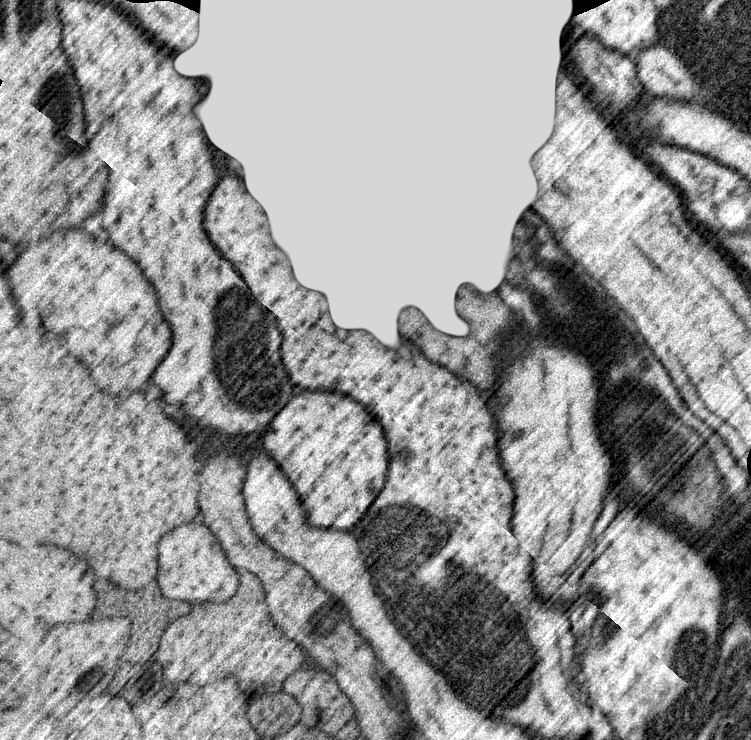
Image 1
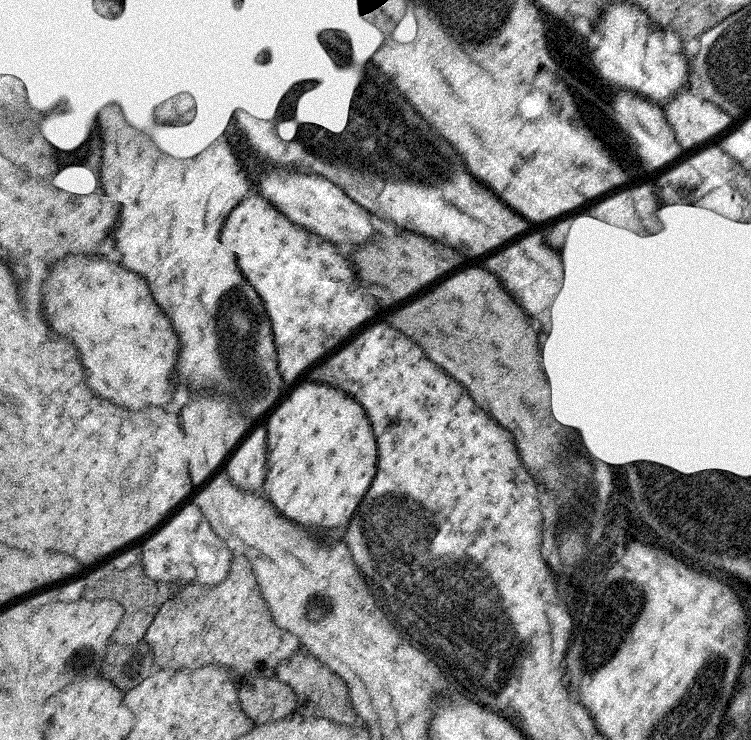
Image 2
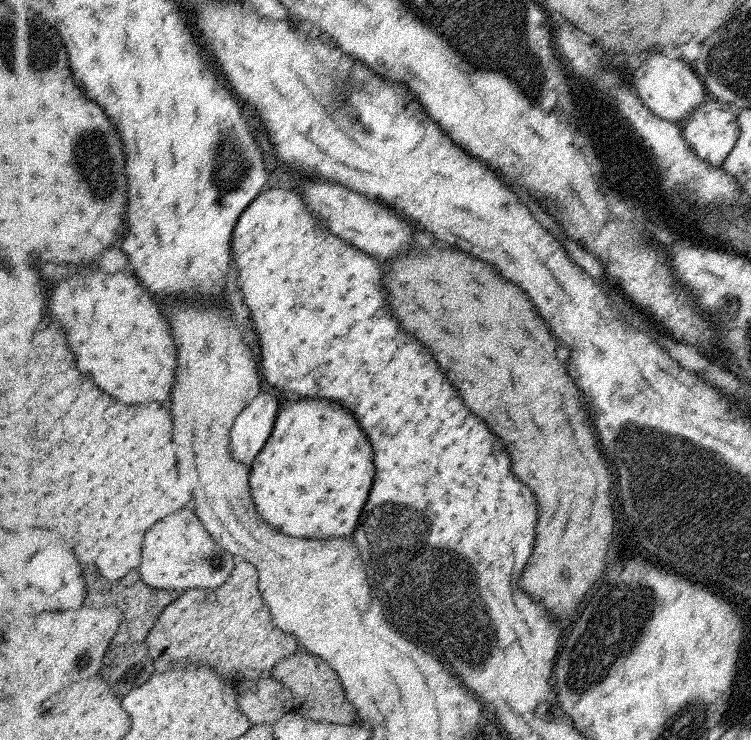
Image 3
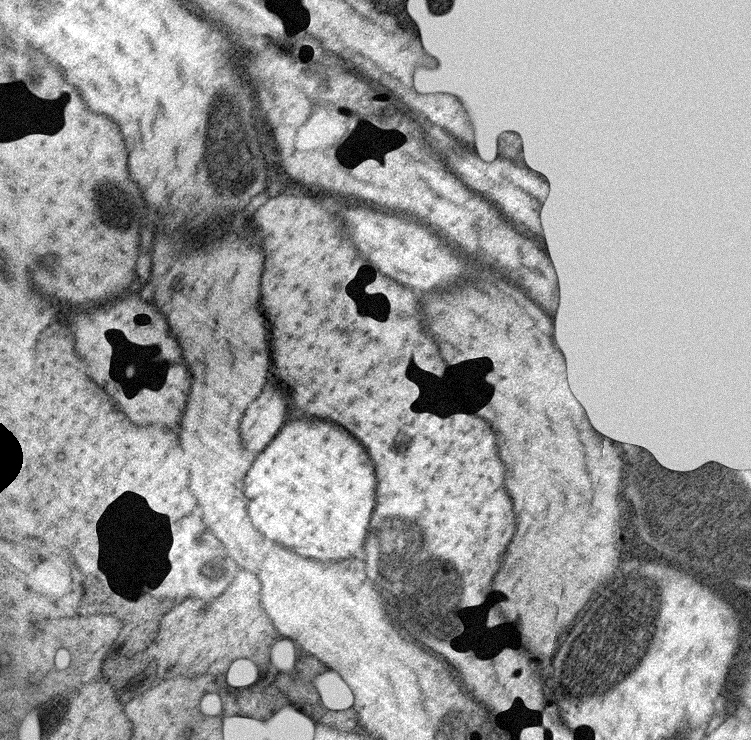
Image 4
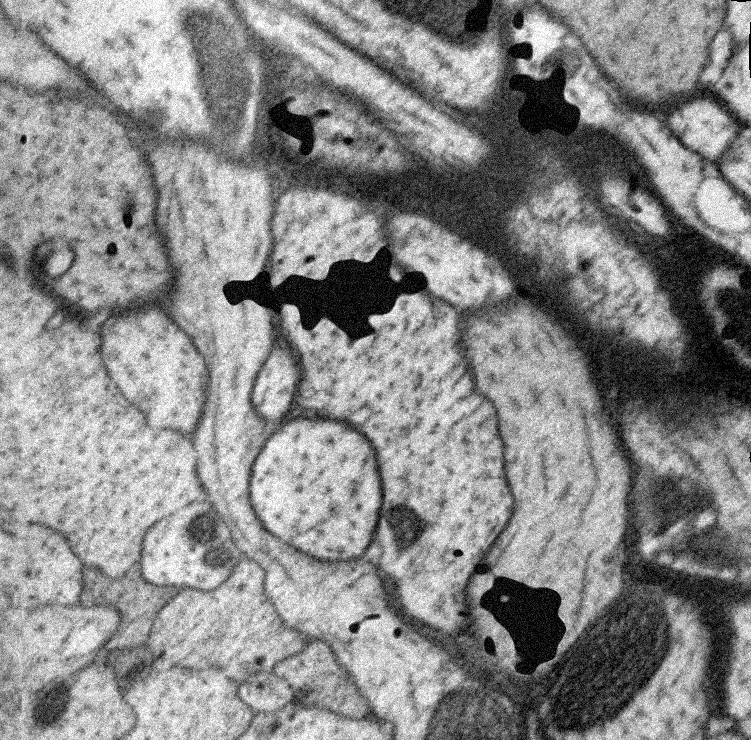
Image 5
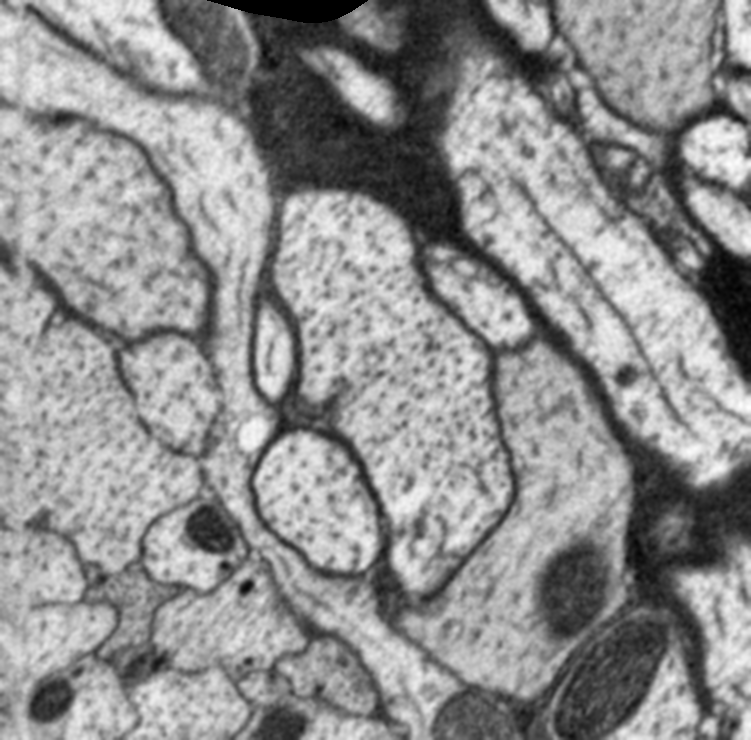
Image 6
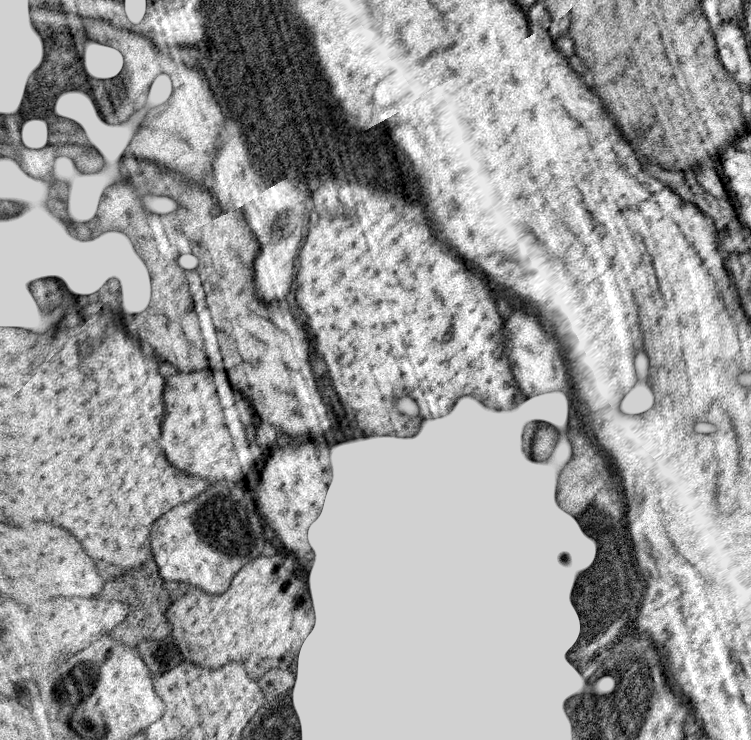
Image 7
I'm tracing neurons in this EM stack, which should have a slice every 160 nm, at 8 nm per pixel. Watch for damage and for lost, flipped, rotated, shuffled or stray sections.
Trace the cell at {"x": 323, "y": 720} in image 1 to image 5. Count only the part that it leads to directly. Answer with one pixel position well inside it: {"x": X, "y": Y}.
{"x": 318, "y": 682}

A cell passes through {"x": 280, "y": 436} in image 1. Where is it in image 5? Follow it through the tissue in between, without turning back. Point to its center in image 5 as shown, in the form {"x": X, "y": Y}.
{"x": 317, "y": 484}

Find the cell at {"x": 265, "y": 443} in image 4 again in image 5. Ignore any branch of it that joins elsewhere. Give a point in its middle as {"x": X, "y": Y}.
{"x": 275, "y": 392}

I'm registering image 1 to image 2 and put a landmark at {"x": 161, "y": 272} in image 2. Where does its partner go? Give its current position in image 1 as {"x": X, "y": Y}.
{"x": 158, "y": 270}

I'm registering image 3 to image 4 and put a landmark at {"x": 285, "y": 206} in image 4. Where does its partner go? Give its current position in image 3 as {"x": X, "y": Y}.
{"x": 286, "y": 196}

